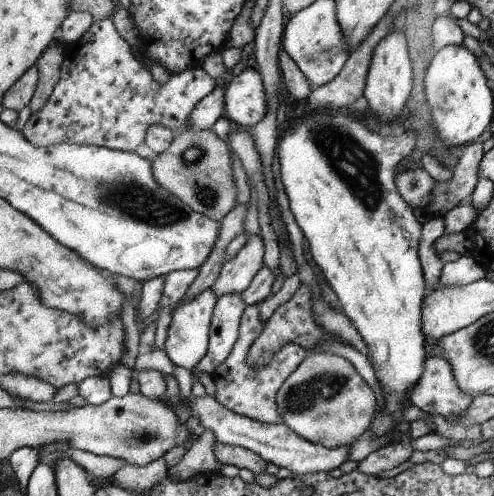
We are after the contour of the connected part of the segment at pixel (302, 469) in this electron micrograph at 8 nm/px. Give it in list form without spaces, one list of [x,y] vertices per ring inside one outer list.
[[[207,394],[199,398],[192,395],[188,398],[186,404],[188,404],[188,410],[190,410],[191,416],[198,418],[200,425],[209,432],[212,432],[215,441],[218,443],[250,450],[258,454],[262,459],[265,459],[268,463],[292,471],[294,475],[330,473],[350,458],[352,447],[350,445],[341,445],[334,449],[328,449],[321,445],[313,444],[297,436],[296,432],[293,432],[284,423],[266,425],[250,418],[239,416]]]

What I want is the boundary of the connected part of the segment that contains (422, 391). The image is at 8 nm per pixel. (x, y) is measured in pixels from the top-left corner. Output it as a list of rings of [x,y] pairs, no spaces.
[[[428,356],[424,368],[426,372],[411,396],[411,404],[430,416],[439,414],[446,420],[459,417],[473,396],[459,390],[451,365],[442,356]]]

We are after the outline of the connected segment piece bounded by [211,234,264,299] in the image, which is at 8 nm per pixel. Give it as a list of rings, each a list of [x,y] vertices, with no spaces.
[[[260,235],[249,236],[248,243],[236,257],[228,259],[220,268],[211,290],[218,299],[226,294],[242,293],[254,276],[263,268],[264,244]]]

